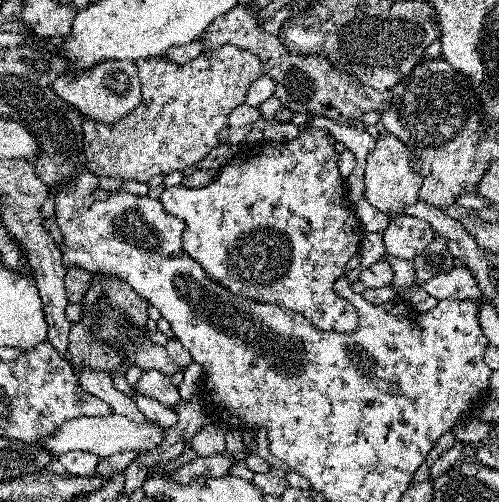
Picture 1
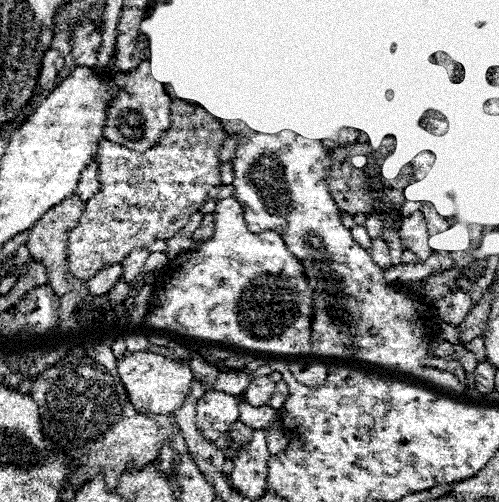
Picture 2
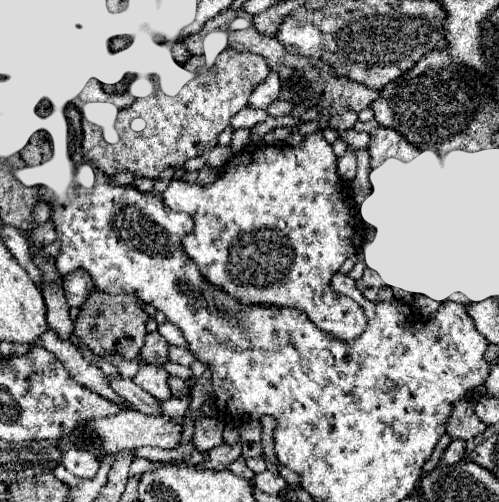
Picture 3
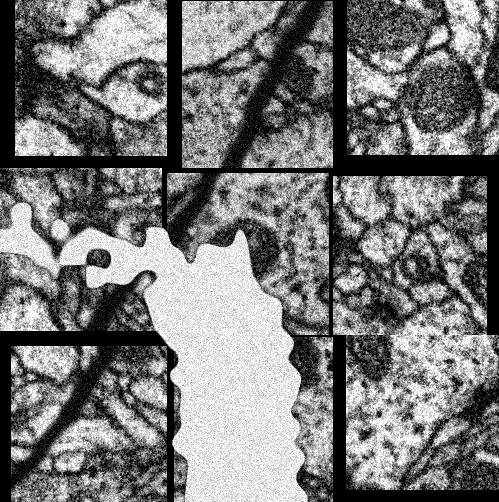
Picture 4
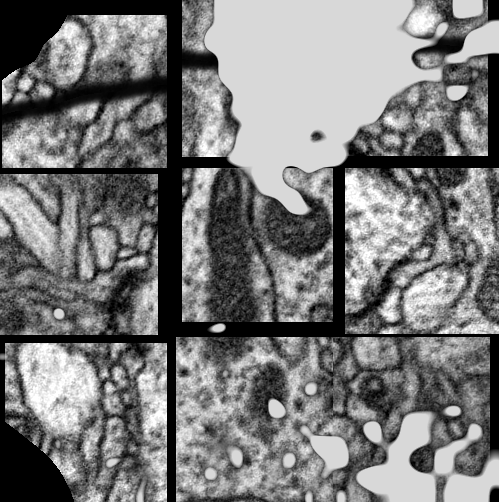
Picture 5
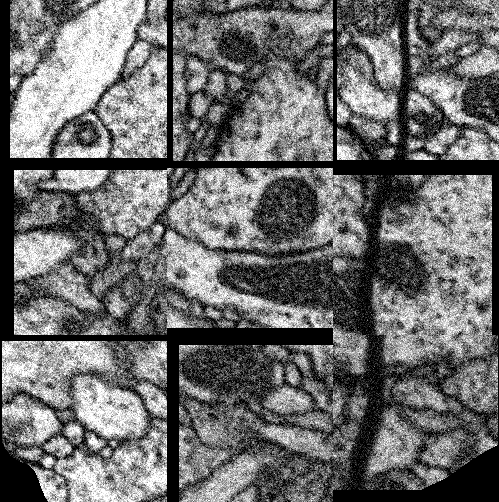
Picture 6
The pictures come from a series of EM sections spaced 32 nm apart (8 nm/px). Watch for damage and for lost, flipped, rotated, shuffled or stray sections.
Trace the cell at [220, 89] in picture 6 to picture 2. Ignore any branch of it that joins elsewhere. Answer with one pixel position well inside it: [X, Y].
[119, 294]

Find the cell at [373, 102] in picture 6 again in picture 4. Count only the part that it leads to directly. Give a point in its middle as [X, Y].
[360, 183]

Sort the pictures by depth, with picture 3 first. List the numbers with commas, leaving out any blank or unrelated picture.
3, 2, 1, 5, 4, 6

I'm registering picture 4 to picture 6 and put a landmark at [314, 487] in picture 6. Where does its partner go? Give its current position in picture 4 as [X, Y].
[130, 482]

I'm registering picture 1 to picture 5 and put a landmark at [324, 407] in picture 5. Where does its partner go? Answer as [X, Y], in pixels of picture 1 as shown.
[409, 328]

